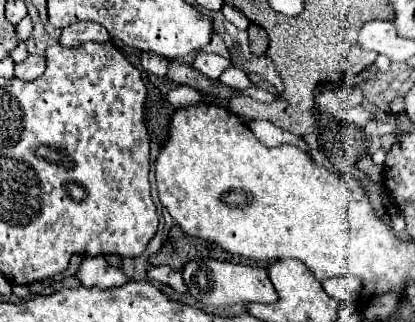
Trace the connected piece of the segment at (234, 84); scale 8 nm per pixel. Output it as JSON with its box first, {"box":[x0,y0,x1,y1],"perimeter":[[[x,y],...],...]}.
{"box":[220,65,250,91],"perimeter":[[[230,65],[230,67],[222,73],[220,81],[222,81],[224,85],[232,87],[232,89],[238,89],[238,91],[250,87],[250,79],[248,79],[248,75],[246,75],[240,67],[236,67],[236,65]]]}

